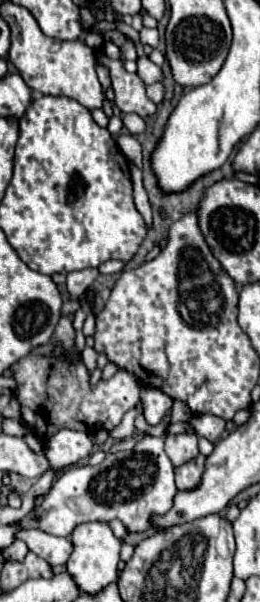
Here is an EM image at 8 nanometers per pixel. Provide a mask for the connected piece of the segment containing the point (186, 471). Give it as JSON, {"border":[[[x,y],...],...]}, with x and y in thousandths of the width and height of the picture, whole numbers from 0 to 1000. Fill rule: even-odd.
{"border":[[[762,756],[746,766],[731,766],[731,772],[700,772],[677,779],[677,809],[692,816],[738,816],[769,806],[777,789],[785,789],[785,769],[792,759]]]}

